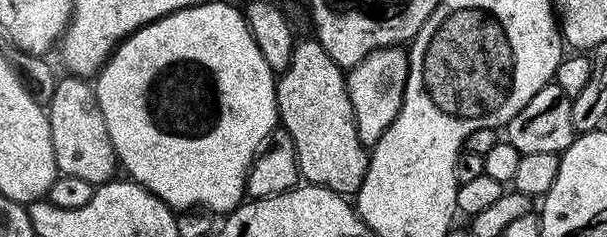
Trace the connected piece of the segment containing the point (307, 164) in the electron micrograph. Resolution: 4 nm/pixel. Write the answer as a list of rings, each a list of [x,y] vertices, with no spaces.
[[[317,38],[299,39],[291,64],[277,77],[278,118],[296,146],[299,177],[305,183],[324,186],[350,198],[358,193],[370,165],[368,149],[356,134],[352,98],[346,85],[347,73],[320,46]]]

